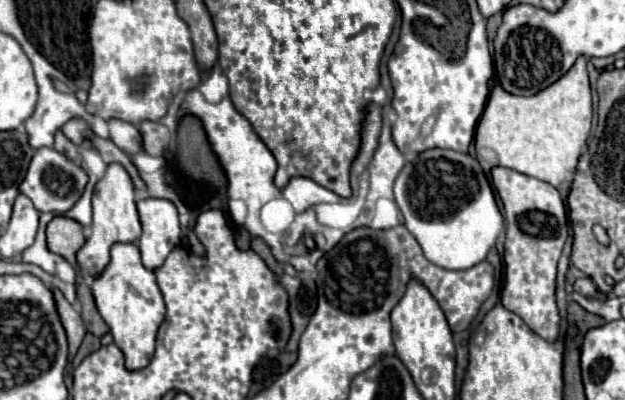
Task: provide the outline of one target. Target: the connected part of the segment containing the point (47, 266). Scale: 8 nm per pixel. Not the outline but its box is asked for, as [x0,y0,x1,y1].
[23,213,61,273]

